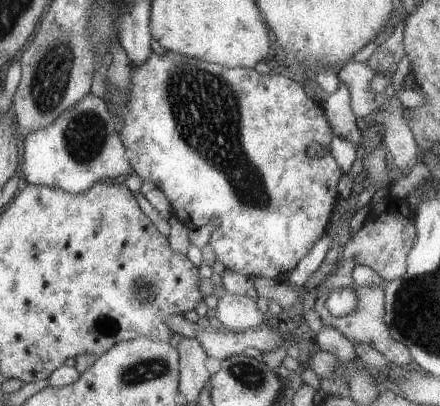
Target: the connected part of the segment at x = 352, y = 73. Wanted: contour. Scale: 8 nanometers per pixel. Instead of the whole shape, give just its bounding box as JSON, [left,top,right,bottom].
[337,62,374,118]

